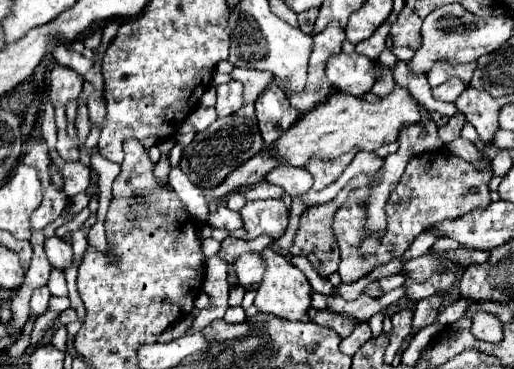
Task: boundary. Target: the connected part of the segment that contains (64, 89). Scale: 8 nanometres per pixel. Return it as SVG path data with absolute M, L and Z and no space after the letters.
M56 64L50 74L50 98L52 102L66 104L70 98L78 98L84 84L84 76L78 72Z

